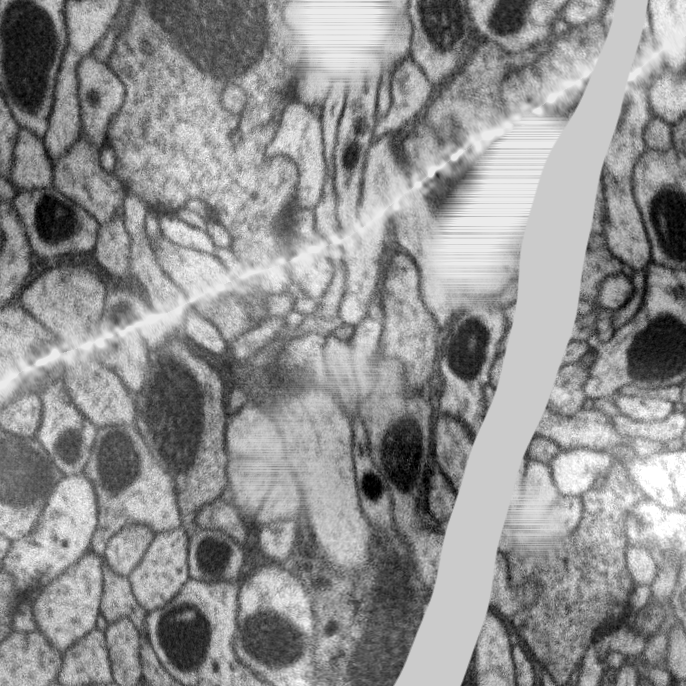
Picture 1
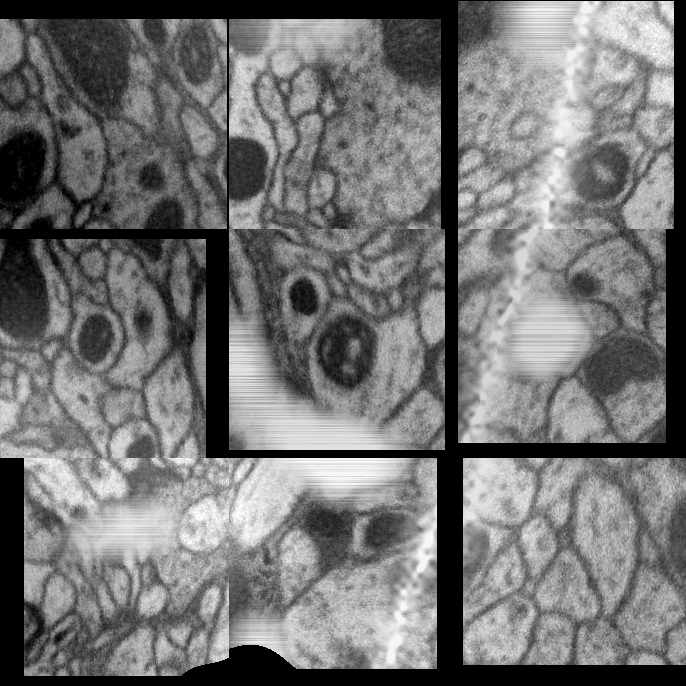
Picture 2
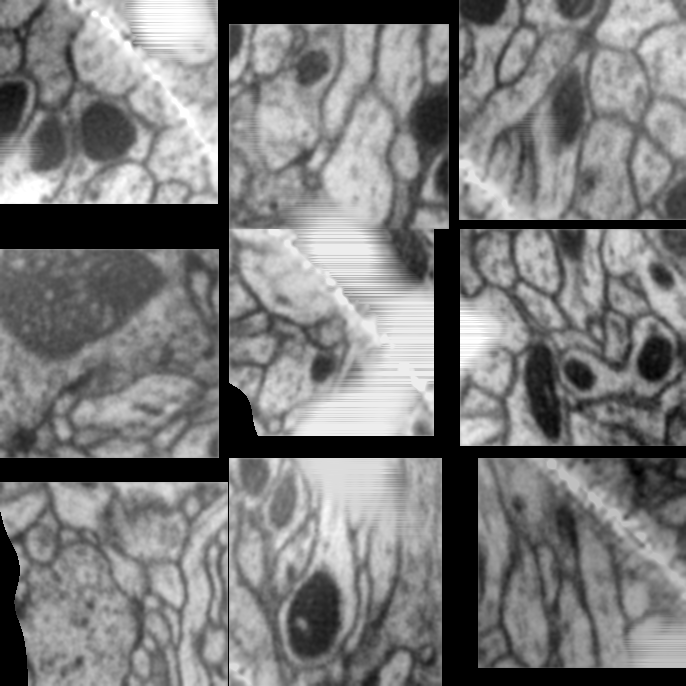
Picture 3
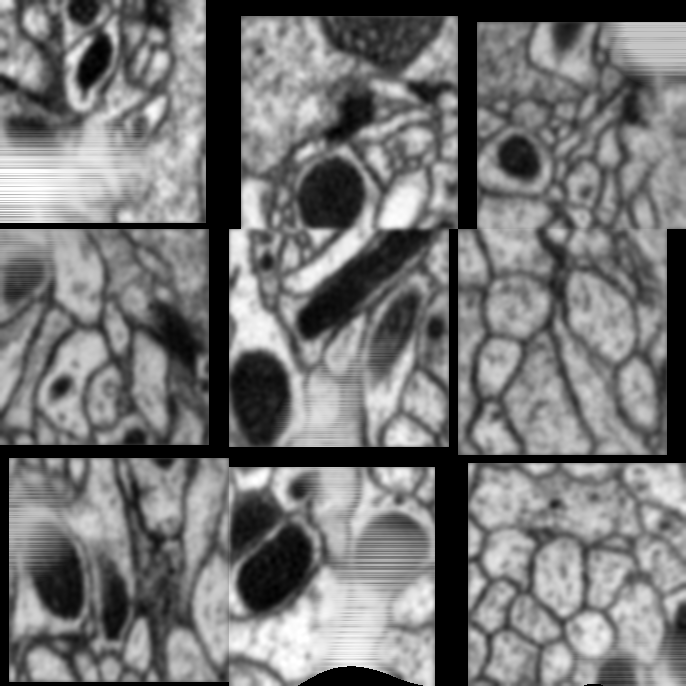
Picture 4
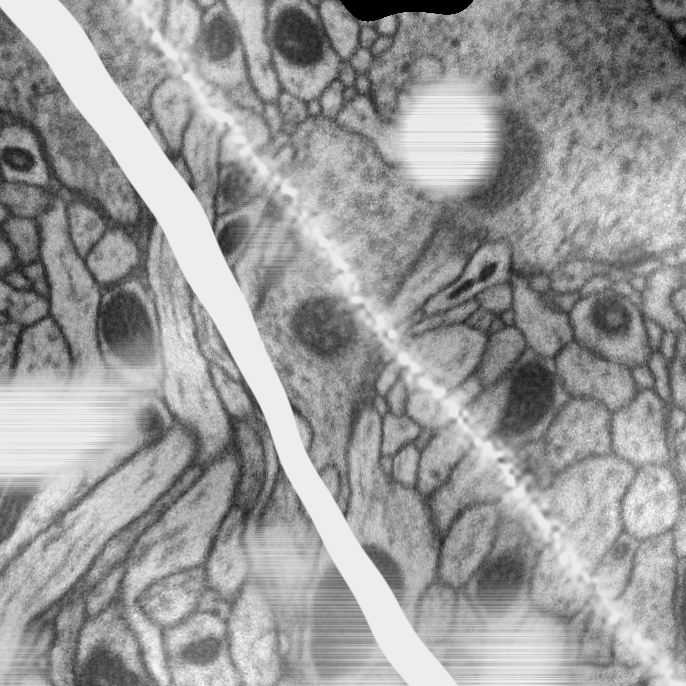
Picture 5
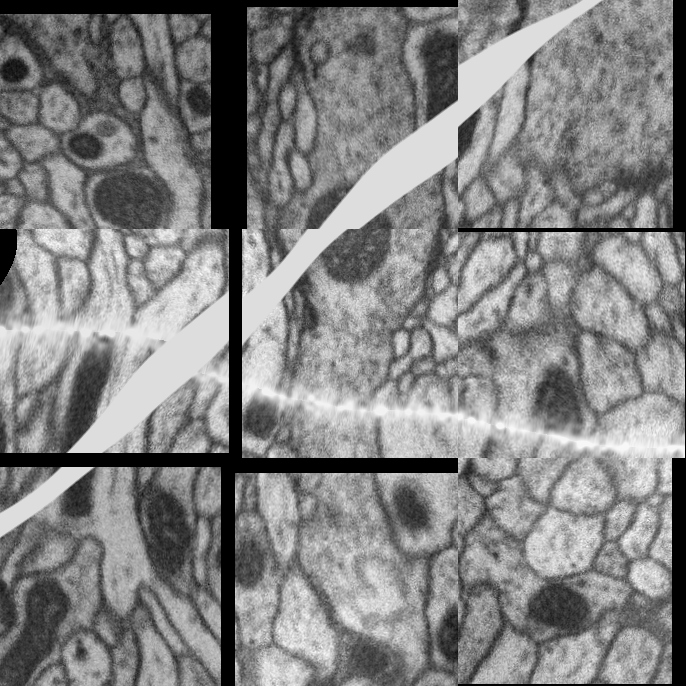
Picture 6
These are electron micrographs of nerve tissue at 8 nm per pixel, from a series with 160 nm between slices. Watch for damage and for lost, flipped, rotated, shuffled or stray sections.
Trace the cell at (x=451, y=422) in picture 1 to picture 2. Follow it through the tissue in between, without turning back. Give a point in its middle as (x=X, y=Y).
(x=170, y=405)

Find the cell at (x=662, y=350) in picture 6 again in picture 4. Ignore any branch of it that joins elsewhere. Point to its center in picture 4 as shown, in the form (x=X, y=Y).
(x=513, y=241)

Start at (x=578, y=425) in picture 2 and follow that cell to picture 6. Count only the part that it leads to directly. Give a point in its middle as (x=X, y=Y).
(x=649, y=580)

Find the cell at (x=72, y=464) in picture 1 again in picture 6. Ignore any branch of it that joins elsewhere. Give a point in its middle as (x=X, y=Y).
(x=634, y=544)

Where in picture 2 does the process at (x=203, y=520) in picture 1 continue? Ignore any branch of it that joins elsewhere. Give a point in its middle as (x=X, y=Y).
(x=398, y=495)

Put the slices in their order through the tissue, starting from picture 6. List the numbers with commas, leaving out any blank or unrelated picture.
6, 5, 4, 3, 2, 1

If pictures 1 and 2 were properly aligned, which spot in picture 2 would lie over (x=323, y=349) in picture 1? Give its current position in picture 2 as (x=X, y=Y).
(x=312, y=300)

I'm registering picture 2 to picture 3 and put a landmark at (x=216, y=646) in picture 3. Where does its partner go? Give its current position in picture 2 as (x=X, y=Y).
(x=139, y=572)

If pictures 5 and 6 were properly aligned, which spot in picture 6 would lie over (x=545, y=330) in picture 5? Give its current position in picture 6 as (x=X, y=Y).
(x=567, y=269)

